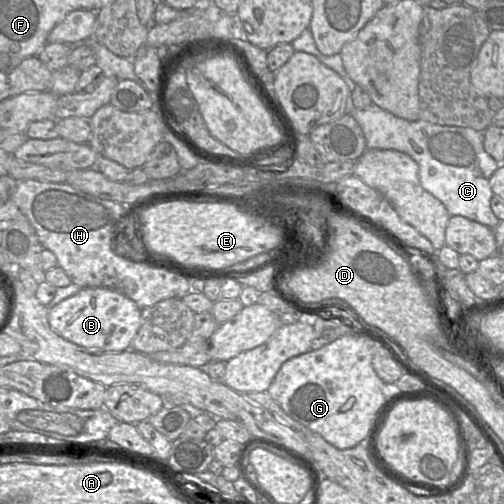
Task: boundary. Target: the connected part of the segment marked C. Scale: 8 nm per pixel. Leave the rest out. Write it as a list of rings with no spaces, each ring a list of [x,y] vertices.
[[[351,95],[348,113],[361,126],[366,139],[366,149],[387,149],[403,152],[418,164],[421,186],[446,207],[450,216],[463,216],[491,229],[499,224],[500,220],[491,209],[493,192],[490,188],[490,178],[499,168],[499,163],[485,151],[483,132],[469,127],[433,124],[422,119],[409,121],[397,117],[375,104],[363,109],[354,108],[352,107]]]

